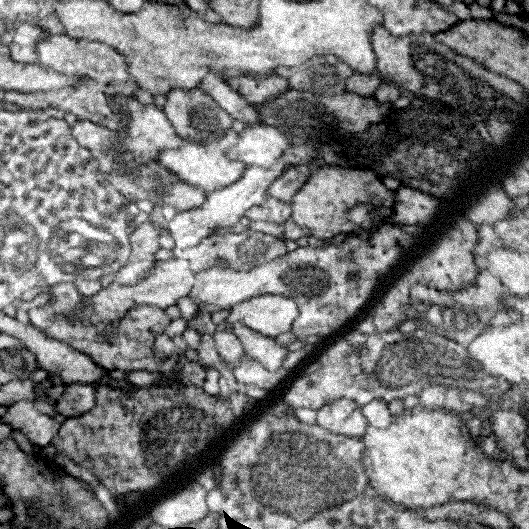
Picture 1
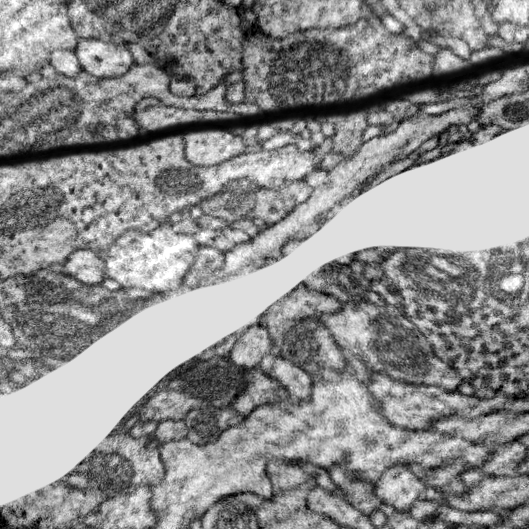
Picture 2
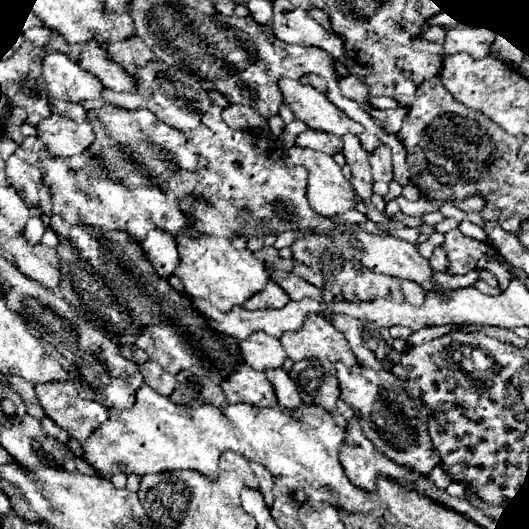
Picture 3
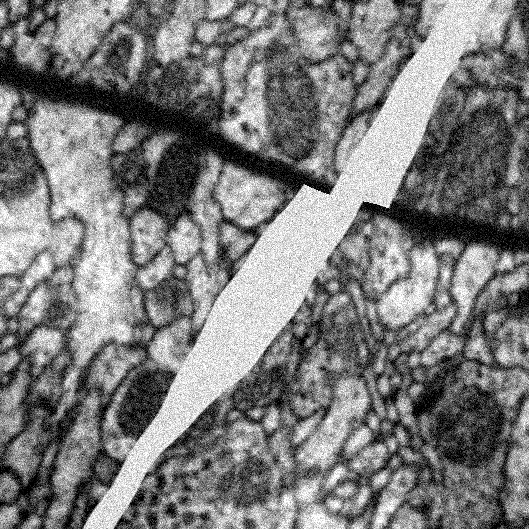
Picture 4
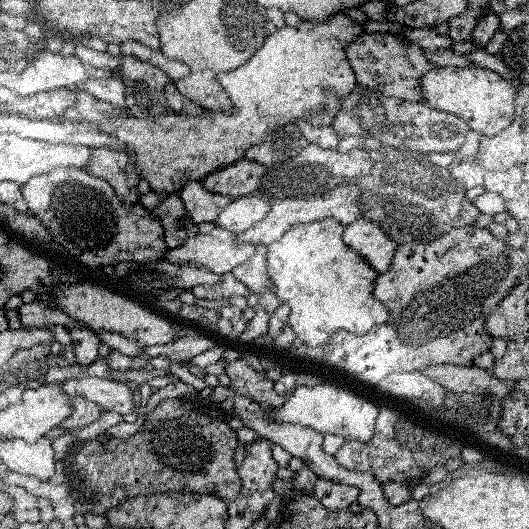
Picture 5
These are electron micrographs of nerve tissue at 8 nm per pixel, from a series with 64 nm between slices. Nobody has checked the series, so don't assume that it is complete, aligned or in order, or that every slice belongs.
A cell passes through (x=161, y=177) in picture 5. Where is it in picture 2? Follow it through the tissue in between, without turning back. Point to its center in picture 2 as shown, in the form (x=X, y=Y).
(x=347, y=425)

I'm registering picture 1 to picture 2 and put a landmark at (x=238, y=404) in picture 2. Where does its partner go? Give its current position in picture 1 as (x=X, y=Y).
(x=289, y=93)

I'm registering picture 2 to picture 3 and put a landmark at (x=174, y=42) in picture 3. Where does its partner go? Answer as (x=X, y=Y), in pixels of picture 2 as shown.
(x=4, y=126)

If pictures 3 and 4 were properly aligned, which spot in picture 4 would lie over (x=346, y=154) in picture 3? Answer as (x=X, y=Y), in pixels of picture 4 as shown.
(x=434, y=313)

